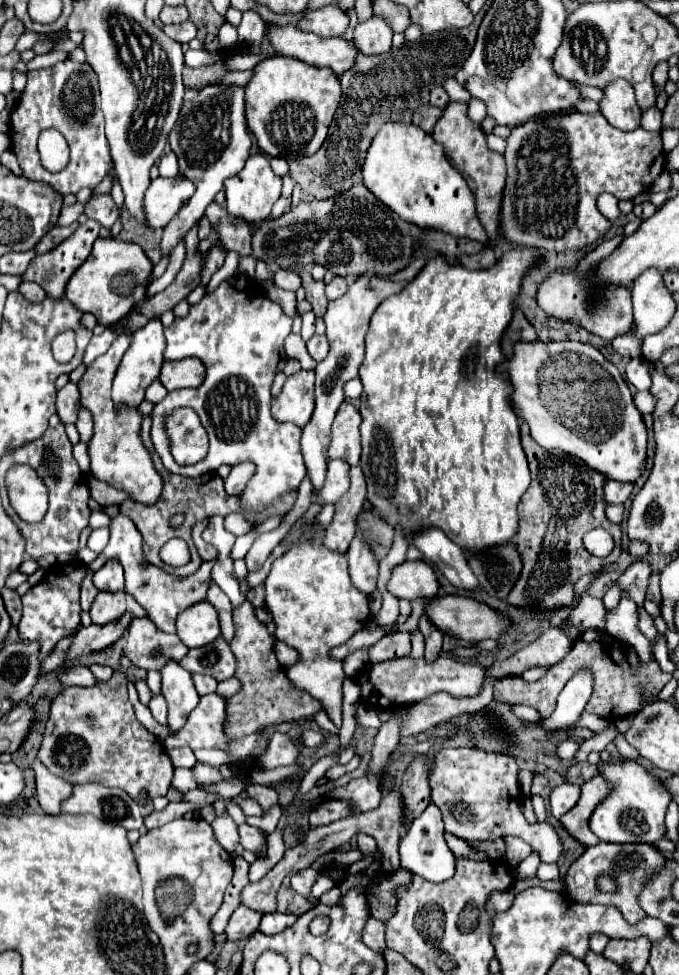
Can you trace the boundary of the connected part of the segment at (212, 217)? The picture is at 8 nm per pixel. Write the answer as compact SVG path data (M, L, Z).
M213 201L213 203L209 203L209 207L205 209L205 217L211 221L211 227L217 231L217 217L233 217L233 215L229 215L229 213L225 211L225 207L221 207L221 205L217 205L217 203Z

